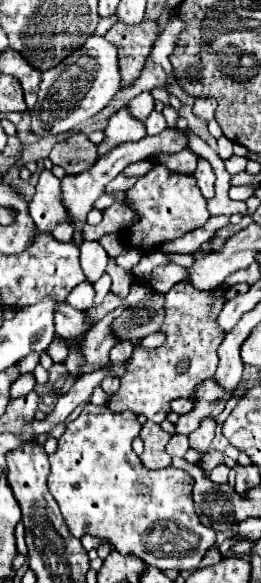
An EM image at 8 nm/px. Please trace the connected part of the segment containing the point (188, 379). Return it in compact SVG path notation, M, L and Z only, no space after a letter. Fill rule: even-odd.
M174 284L166 294L166 316L162 324L166 342L154 350L144 350L134 344L130 372L122 376L118 392L108 400L108 408L112 412L132 410L152 422L162 422L174 398L188 396L202 380L214 376L218 366L216 350L224 340L224 332L214 324L220 310L222 306L214 304L206 292L190 288L190 284Z

